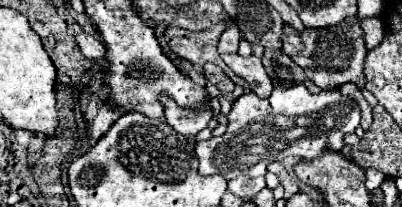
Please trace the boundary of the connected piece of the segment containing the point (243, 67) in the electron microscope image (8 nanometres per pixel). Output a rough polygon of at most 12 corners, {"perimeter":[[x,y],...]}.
{"perimeter":[[226,54],[222,60],[236,76],[250,84],[260,98],[270,96],[272,86],[262,60],[252,54],[242,58]]}

